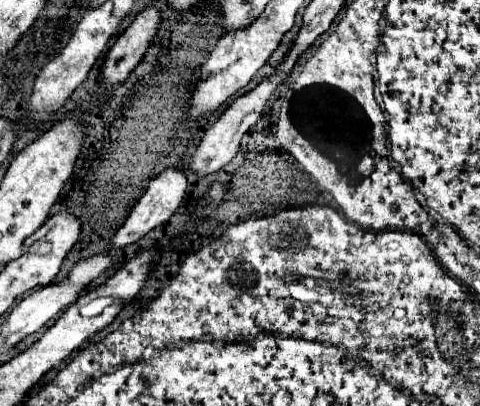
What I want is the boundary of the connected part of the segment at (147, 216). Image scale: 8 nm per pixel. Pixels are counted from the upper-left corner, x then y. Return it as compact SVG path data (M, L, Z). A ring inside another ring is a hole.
M169 167L165 171L161 171L155 179L151 179L147 191L143 193L143 197L137 201L137 205L131 209L125 225L115 233L115 237L111 239L113 247L125 247L125 245L131 245L135 241L139 241L141 237L145 237L151 229L155 229L157 225L165 223L175 211L177 207L181 205L183 197L187 193L187 175L185 175L185 169L181 167Z

